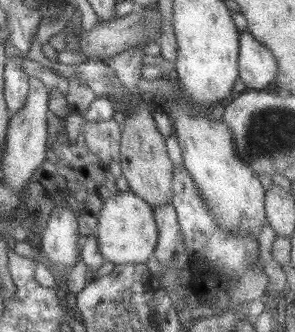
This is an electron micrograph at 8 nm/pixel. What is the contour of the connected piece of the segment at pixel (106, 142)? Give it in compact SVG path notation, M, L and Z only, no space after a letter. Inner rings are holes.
M72 109L66 117L60 117L65 121L67 135L76 136L82 133L88 149L96 153L95 157L106 166L110 163L119 164L119 142L121 139L121 125L110 118L108 121L84 120L80 114Z

